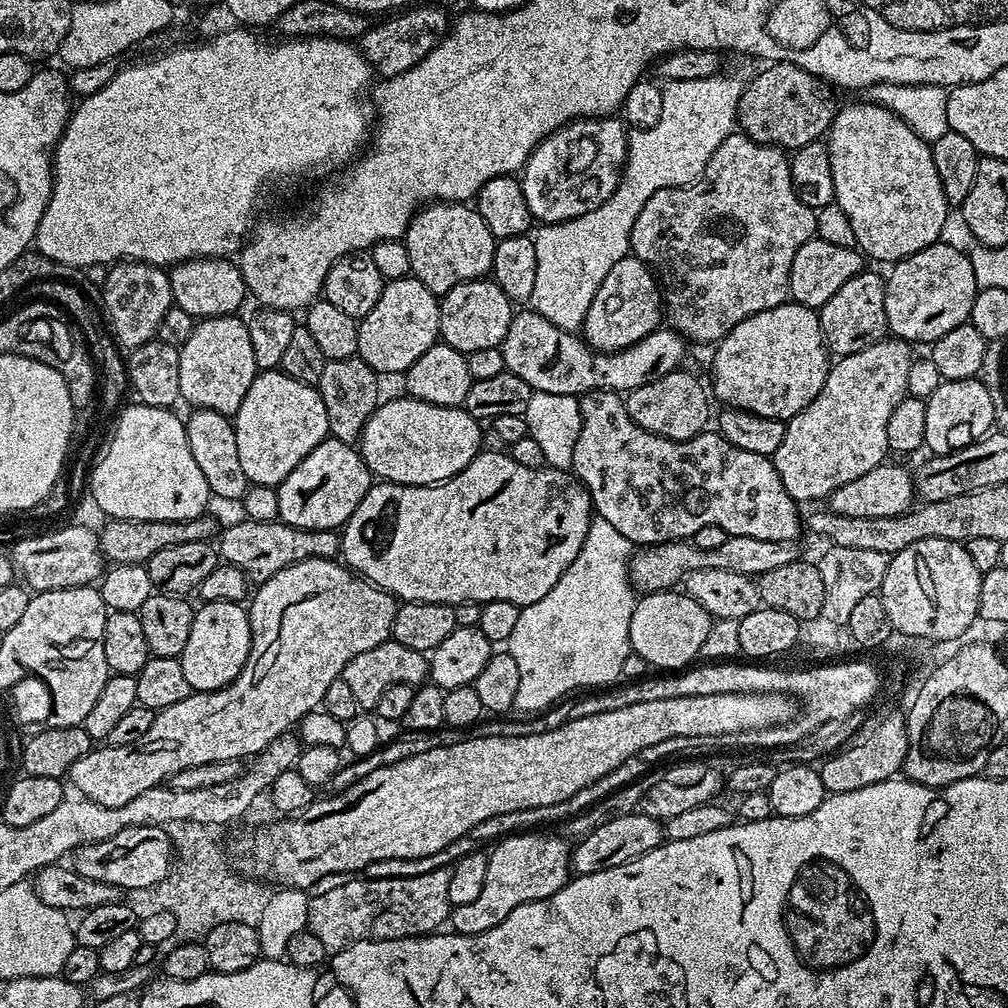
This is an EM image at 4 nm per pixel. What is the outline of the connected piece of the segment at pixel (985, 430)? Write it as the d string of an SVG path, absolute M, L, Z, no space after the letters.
M979 378L974 380L945 380L938 390L924 401L926 406L926 438L924 448L933 456L945 456L962 450L993 431L994 402L990 402L990 390Z

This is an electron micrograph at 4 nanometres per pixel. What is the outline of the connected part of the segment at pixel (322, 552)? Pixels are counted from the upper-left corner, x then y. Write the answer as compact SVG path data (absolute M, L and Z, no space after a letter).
M240 518L237 524L230 525L221 536L218 556L223 563L238 566L238 570L242 570L249 581L263 582L278 574L278 570L286 570L286 566L294 566L303 560L330 560L339 557L340 539L332 530L311 532L305 528L281 524L276 520Z

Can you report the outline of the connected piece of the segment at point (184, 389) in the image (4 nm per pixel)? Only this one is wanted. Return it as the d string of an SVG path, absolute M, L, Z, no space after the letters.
M239 315L210 316L201 319L196 329L186 338L184 344L179 345L181 370L179 371L179 385L181 401L186 402L193 409L209 408L229 418L235 417L238 406L242 406L242 398L246 398L246 390L250 390L250 382L254 382L257 374L254 362L254 345L250 342L250 330Z

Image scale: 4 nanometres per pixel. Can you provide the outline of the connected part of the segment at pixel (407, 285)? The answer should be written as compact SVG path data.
M409 274L397 280L387 281L382 290L382 298L378 298L374 310L370 310L370 314L362 317L358 323L360 359L367 362L377 374L385 374L384 372L404 374L410 366L414 366L414 362L418 362L418 358L422 358L422 354L426 354L426 350L433 348L440 340L440 301L430 289L422 286L420 280Z

